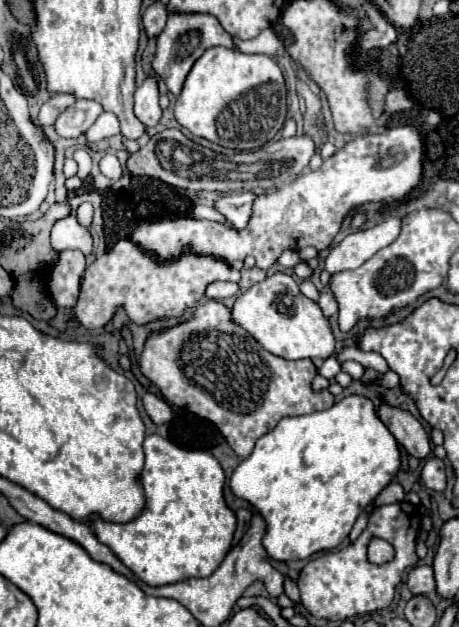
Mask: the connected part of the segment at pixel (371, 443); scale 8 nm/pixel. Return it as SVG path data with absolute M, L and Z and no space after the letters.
M353 394L327 410L283 418L269 434L257 440L251 456L237 466L231 476L231 490L235 496L253 504L267 522L263 546L269 558L283 562L303 560L315 552L337 548L349 536L359 514L397 476L399 468L399 446L381 422L377 406L369 398Z

